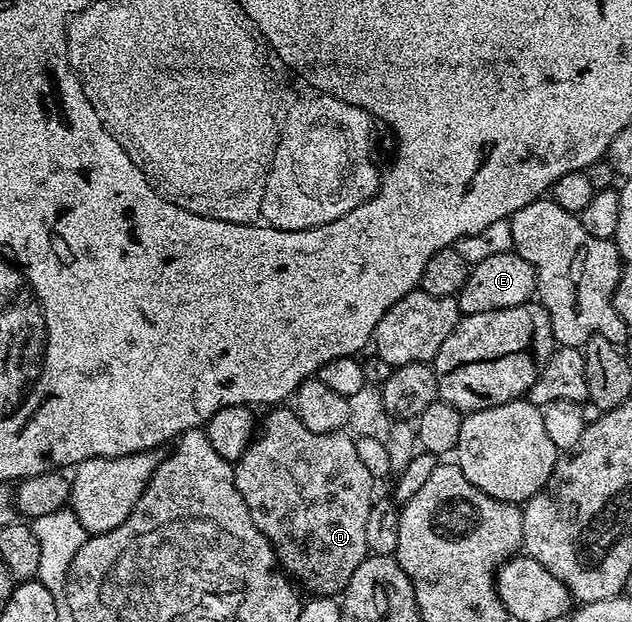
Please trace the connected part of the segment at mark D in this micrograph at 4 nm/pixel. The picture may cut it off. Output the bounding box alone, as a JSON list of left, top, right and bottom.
[234,407,374,594]

